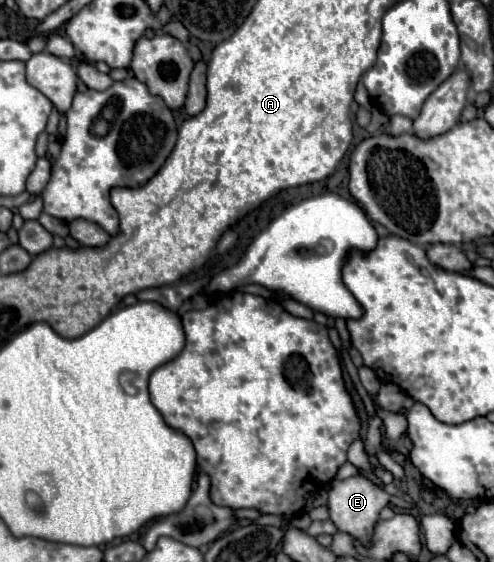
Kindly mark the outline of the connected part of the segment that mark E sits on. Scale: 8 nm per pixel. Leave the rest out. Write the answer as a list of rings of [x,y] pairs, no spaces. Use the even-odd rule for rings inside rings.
[[[356,474],[346,480],[334,480],[328,488],[328,510],[330,520],[338,526],[340,532],[348,532],[352,538],[362,540],[368,544],[374,524],[378,522],[378,512],[392,500],[390,494],[386,494],[382,488],[378,488],[374,482],[370,482],[366,476]]]

